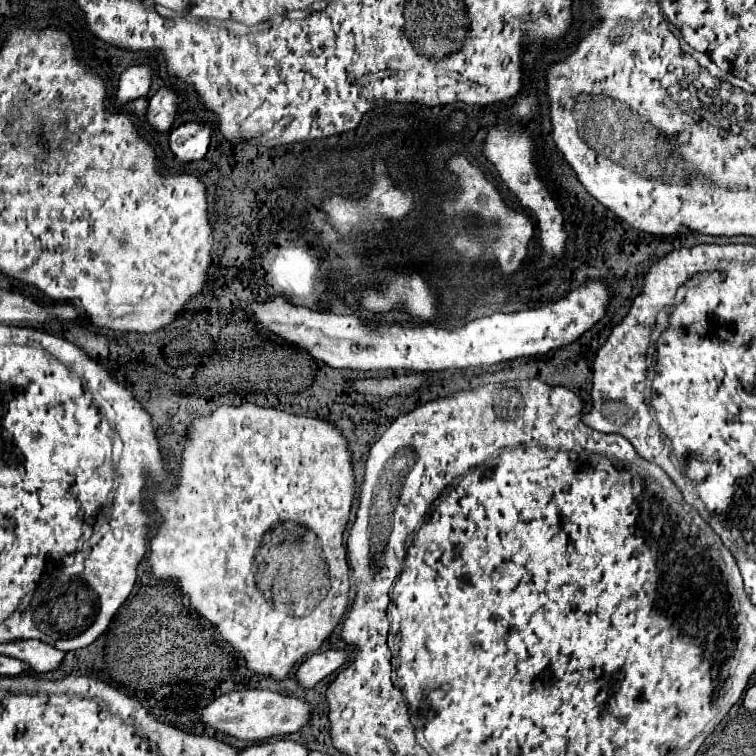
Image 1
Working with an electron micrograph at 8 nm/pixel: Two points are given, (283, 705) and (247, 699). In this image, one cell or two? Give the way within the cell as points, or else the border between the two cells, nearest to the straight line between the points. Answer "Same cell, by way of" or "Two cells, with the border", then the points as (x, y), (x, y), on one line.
Same cell, by way of (264, 697)

